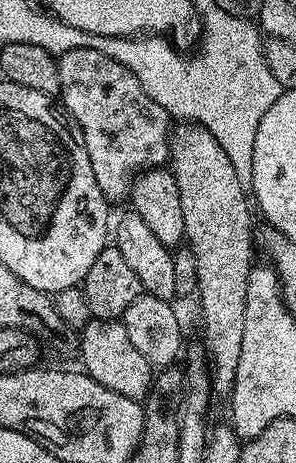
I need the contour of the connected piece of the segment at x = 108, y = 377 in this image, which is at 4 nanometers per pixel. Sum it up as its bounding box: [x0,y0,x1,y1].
[78,318,154,399]

